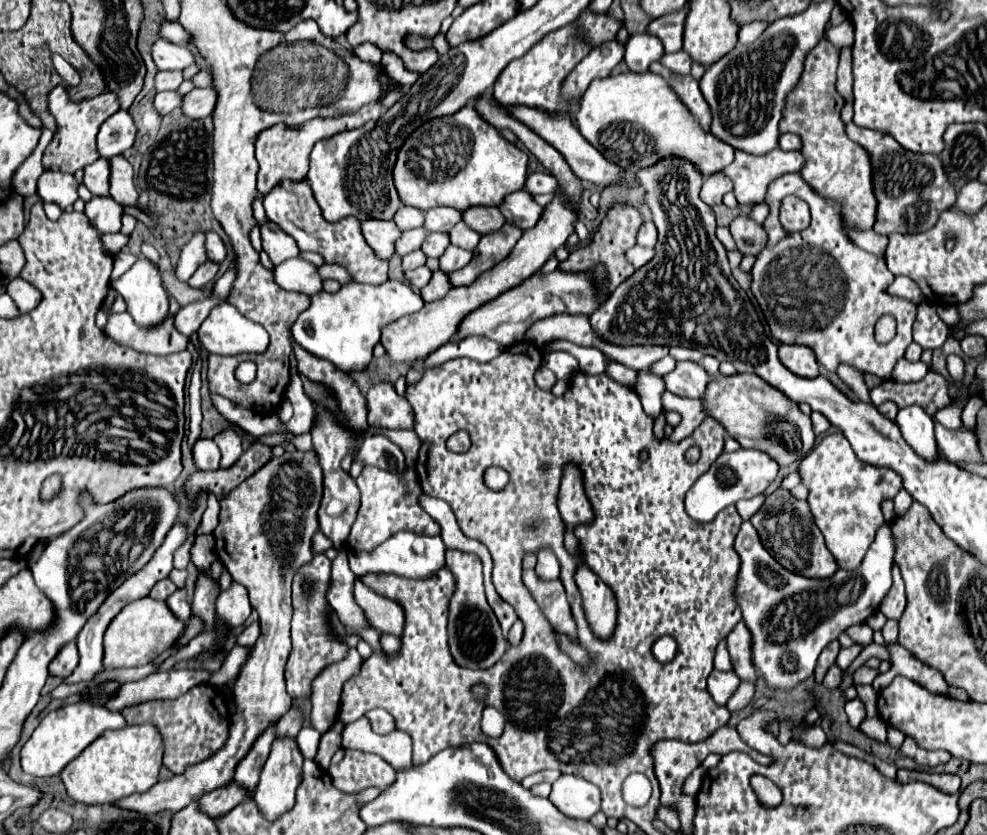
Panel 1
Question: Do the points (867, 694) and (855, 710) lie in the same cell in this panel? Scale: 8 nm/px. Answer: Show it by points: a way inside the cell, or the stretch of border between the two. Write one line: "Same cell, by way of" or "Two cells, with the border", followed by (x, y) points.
Two cells, with the border (858, 697), (863, 701), (863, 704), (865, 705), (866, 717)

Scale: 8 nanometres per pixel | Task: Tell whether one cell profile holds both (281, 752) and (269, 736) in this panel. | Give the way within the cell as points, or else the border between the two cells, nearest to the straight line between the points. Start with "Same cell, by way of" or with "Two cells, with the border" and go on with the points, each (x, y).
Two cells, with the border (251, 793), (255, 791), (255, 788), (259, 783), (261, 770), (263, 769), (263, 766), (265, 765), (267, 758), (269, 757), (273, 742), (277, 738)

